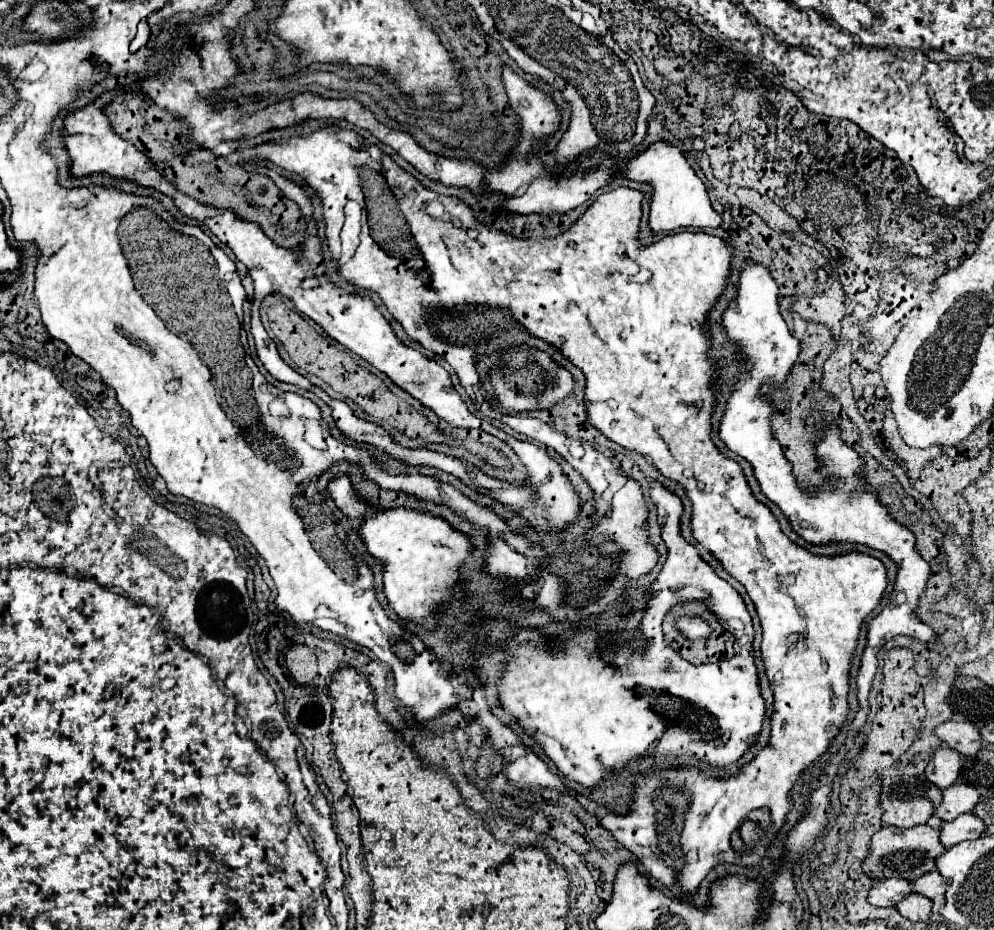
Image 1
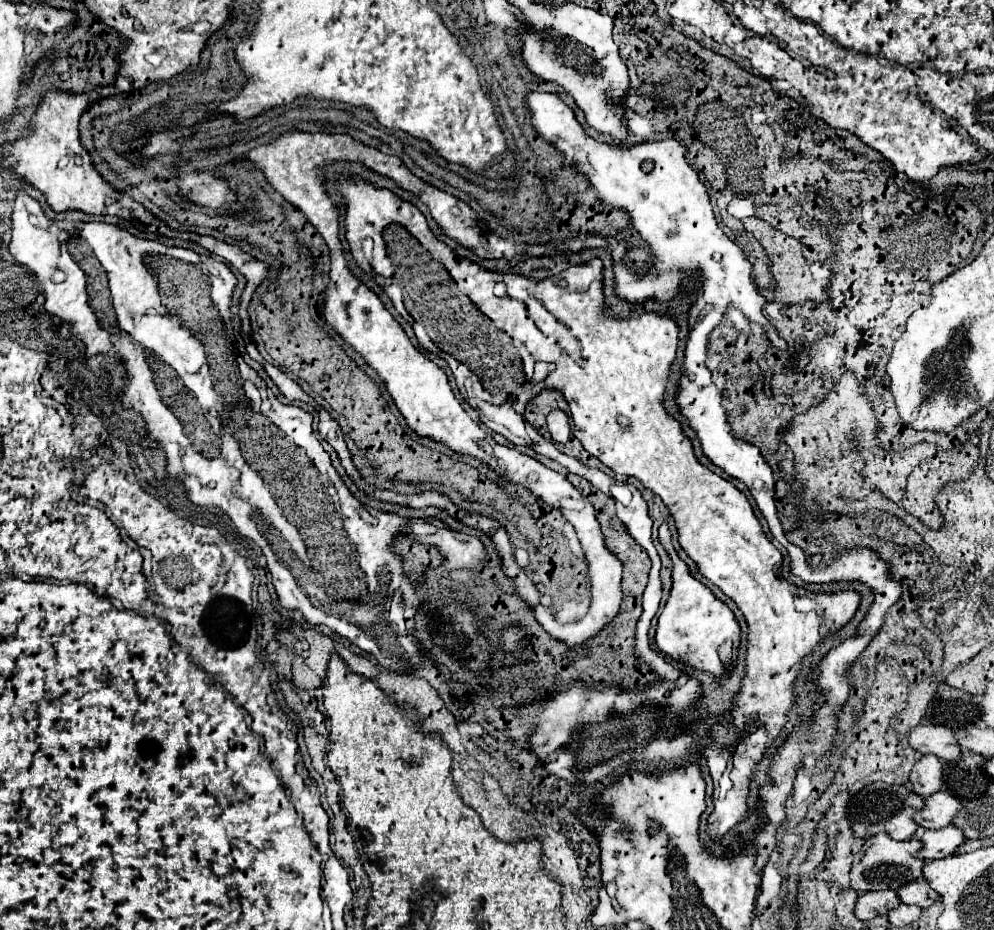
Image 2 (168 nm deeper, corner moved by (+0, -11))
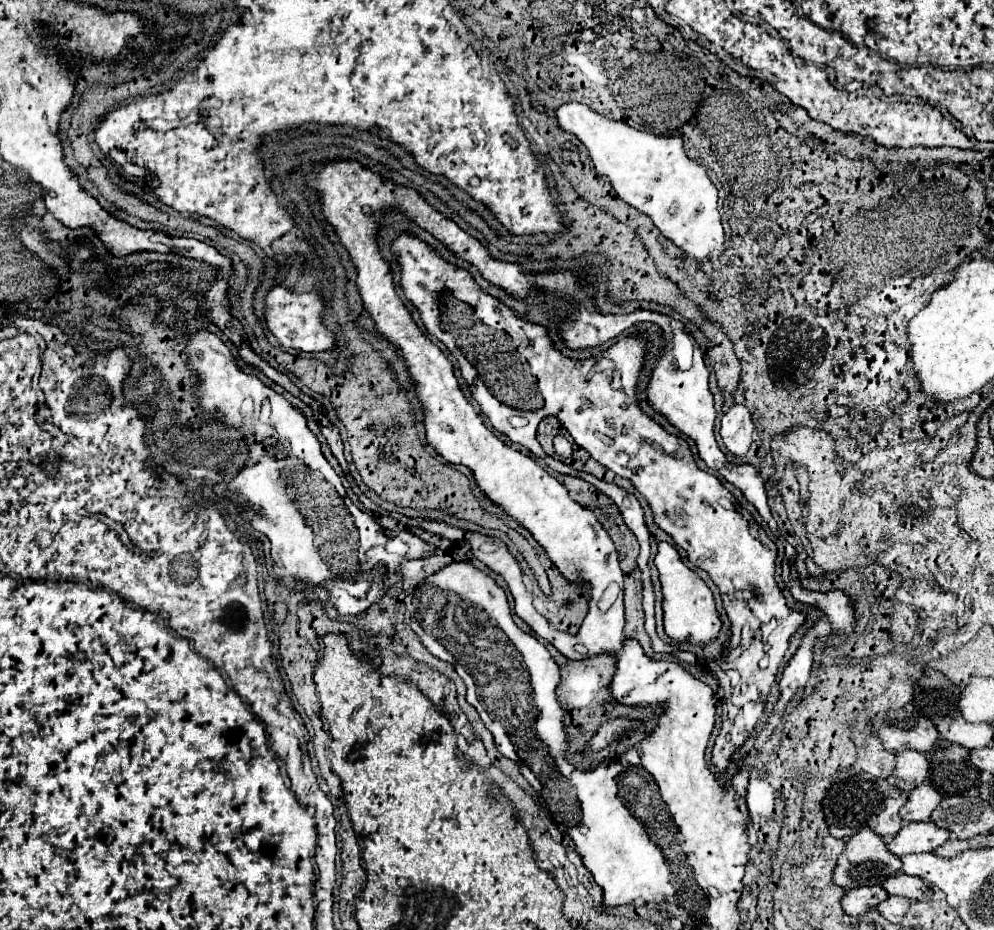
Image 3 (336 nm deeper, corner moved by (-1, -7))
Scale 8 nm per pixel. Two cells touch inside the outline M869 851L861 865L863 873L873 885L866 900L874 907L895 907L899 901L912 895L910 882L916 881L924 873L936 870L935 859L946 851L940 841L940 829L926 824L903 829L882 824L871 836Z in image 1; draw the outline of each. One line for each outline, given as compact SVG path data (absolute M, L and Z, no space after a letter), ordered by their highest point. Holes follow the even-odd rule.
M882 824L871 836L869 851L861 865L863 873L870 880L880 881L887 878L899 878L907 882L916 881L924 873L936 870L935 859L946 851L940 841L940 829L926 824L903 829Z
M887 878L873 882L866 900L874 907L895 907L908 895L912 895L910 882L899 878Z

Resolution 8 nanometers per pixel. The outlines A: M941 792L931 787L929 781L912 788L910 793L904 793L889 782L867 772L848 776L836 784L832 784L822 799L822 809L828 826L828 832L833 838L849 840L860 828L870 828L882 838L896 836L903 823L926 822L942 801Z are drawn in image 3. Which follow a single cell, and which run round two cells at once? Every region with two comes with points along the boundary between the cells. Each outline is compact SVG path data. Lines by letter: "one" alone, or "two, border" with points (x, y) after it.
A: two, border (907, 793), (905, 802), (898, 812), (899, 818), (903, 822)

